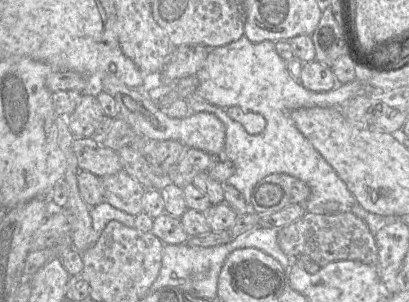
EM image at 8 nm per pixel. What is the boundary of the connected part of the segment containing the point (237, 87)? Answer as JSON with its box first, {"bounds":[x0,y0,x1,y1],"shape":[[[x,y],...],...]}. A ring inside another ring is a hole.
{"bounds":[187,35,364,214],"shape":[[[245,35],[239,40],[228,45],[210,49],[210,52],[204,61],[202,67],[196,74],[199,80],[199,86],[196,95],[187,97],[193,112],[207,112],[215,115],[225,126],[225,146],[223,150],[223,158],[230,160],[235,165],[235,173],[226,181],[229,185],[239,190],[246,202],[251,204],[251,192],[257,182],[264,177],[274,173],[285,173],[296,177],[305,182],[310,188],[310,196],[305,201],[304,208],[306,212],[315,214],[326,213],[326,203],[336,201],[342,205],[344,209],[350,209],[356,199],[347,188],[344,181],[339,177],[332,166],[325,158],[314,148],[310,141],[298,130],[293,123],[290,114],[293,110],[309,107],[338,108],[344,102],[364,95],[364,72],[358,74],[358,77],[346,84],[337,84],[337,86],[327,92],[314,92],[306,89],[298,80],[290,74],[286,61],[283,60],[276,51],[275,42],[263,41],[260,43],[251,42]],[[232,106],[240,107],[244,112],[254,112],[261,114],[266,120],[264,131],[257,135],[249,134],[243,125],[230,118],[226,111]]]}

